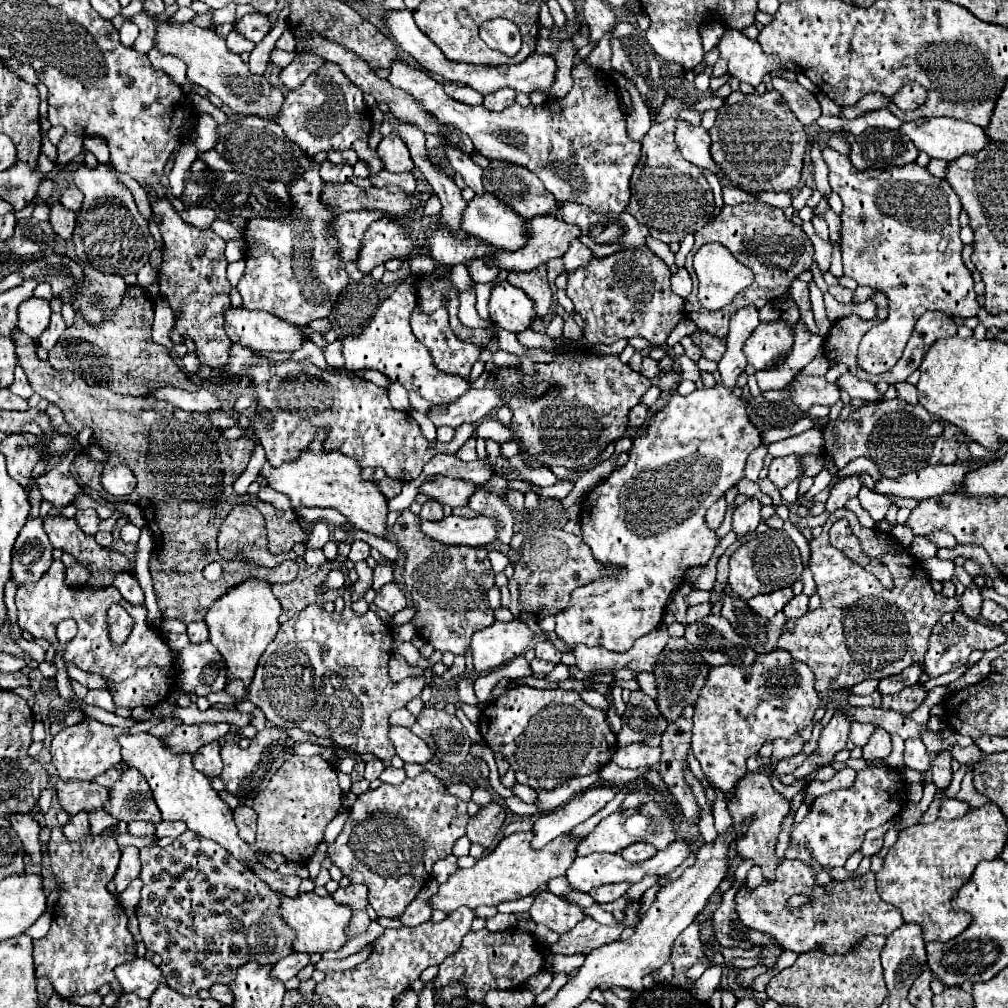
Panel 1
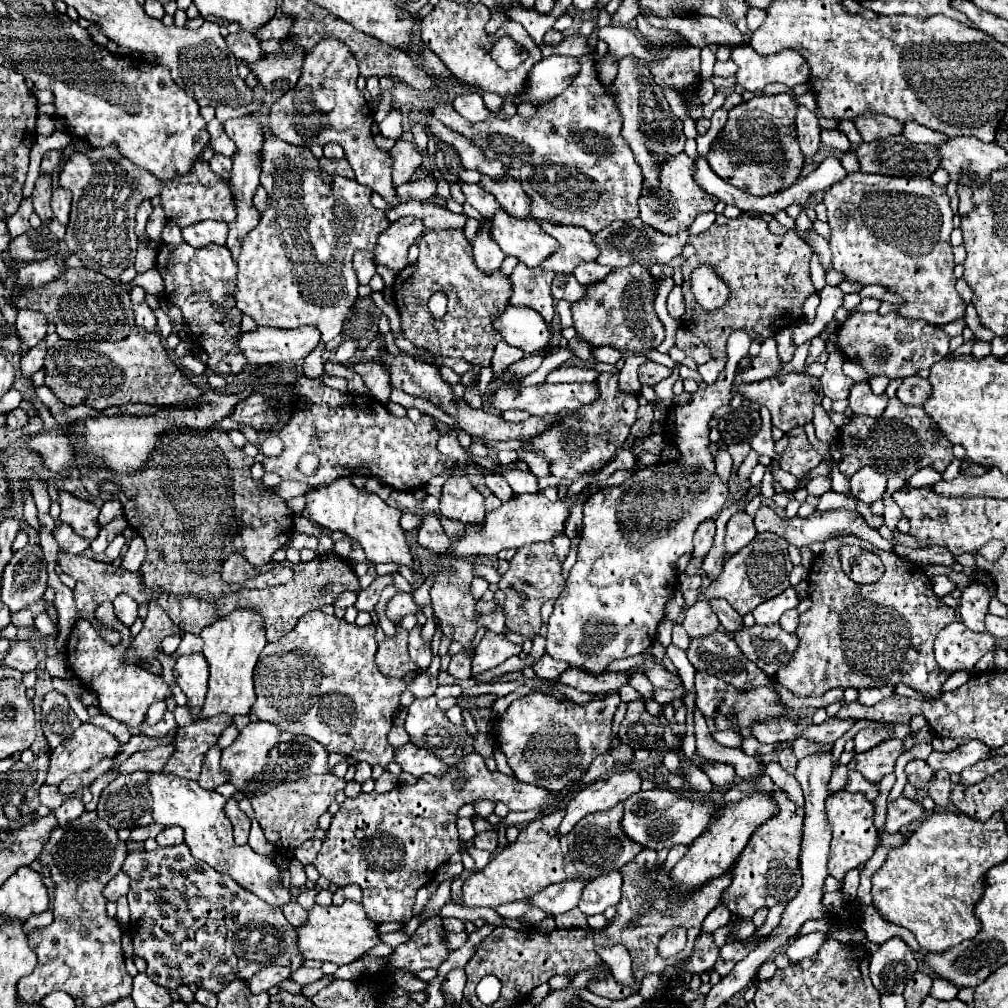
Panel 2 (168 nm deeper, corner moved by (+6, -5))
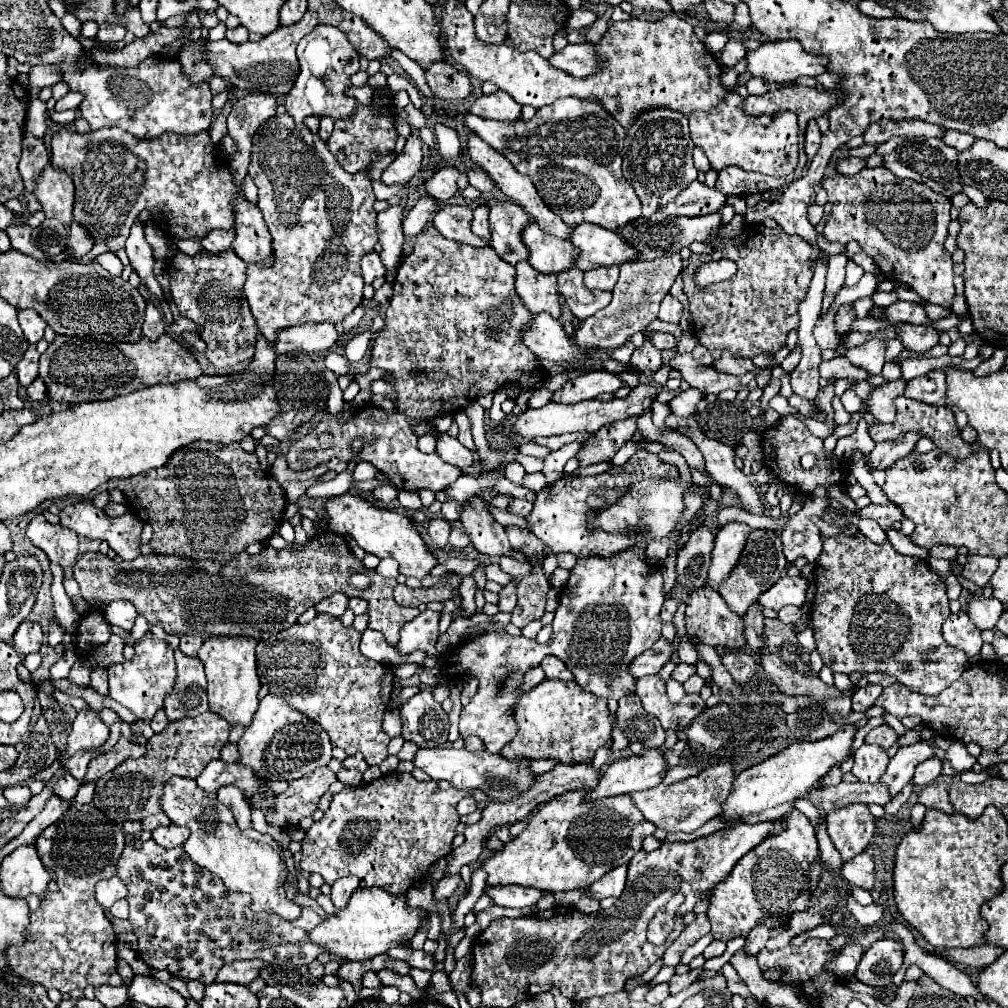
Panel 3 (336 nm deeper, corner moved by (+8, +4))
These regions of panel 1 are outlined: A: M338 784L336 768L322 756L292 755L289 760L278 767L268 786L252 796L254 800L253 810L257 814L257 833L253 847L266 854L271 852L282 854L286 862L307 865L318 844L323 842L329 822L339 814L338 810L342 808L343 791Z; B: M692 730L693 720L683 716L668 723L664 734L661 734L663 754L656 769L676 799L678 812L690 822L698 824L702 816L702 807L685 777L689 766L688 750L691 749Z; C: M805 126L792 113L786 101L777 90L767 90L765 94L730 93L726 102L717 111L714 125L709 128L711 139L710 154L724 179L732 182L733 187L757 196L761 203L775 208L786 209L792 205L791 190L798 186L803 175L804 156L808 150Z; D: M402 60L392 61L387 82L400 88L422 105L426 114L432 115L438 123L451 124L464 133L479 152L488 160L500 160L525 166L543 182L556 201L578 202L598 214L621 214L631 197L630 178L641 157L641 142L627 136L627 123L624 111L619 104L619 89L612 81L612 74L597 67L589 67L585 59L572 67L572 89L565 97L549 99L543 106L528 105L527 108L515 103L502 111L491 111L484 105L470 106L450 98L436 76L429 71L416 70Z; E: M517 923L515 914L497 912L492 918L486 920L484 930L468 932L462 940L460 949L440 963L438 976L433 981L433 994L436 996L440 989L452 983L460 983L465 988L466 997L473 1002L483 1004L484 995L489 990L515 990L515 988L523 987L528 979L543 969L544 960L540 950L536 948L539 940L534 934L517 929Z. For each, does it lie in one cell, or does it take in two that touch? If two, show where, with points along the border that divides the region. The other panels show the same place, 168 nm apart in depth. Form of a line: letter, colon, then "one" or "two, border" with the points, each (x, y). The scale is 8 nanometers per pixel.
A: one
B: one
C: two, border (790, 192), (765, 191), (755, 195)
D: one
E: two, border (515, 928), (502, 931), (486, 929)

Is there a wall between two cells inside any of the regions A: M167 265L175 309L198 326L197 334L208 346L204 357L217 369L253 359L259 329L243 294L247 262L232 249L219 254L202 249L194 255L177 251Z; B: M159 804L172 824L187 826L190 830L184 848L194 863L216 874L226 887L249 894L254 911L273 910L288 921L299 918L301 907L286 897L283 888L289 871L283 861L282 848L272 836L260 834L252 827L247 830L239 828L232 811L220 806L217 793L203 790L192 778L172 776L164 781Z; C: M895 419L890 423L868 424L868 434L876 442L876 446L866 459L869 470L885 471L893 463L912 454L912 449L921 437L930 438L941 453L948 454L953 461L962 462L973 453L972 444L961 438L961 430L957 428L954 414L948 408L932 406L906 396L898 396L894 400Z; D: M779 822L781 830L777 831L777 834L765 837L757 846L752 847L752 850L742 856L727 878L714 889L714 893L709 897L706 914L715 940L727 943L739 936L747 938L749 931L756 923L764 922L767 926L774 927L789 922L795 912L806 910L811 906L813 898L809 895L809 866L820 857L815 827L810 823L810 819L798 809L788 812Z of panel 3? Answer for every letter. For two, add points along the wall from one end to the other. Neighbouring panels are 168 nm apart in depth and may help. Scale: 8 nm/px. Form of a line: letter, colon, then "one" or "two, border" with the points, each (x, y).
A: one
B: one
C: two, border (921, 436), (916, 432), (909, 432), (894, 441), (886, 440), (876, 445)
D: one

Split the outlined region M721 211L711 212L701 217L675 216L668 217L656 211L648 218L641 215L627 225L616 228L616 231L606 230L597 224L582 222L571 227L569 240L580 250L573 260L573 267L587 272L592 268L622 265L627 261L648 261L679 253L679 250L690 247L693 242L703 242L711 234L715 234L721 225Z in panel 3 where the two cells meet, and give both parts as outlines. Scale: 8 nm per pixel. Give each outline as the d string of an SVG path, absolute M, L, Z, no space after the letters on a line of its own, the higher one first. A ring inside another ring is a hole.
M720 210L701 217L668 217L666 214L656 211L648 218L641 215L639 218L627 222L627 225L617 227L615 234L617 238L621 238L621 241L627 242L637 250L635 261L648 261L677 254L682 248L690 247L693 242L707 240L722 226L721 217Z
M582 222L571 227L569 240L580 250L573 260L573 267L587 272L592 268L622 265L635 260L637 250L617 238L615 231L597 224Z

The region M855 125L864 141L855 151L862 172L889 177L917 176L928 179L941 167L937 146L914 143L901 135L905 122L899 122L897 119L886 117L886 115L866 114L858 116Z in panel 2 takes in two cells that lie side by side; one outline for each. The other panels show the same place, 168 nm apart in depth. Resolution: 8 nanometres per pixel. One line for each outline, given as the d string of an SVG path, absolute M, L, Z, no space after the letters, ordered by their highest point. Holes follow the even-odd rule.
M866 114L858 116L855 125L859 134L862 135L863 141L870 143L874 140L902 134L905 122L899 122L897 119L886 117L886 115Z
M904 135L889 136L874 142L863 142L855 154L858 156L862 172L885 175L889 177L923 177L928 179L932 173L941 167L938 148L935 145L914 143Z

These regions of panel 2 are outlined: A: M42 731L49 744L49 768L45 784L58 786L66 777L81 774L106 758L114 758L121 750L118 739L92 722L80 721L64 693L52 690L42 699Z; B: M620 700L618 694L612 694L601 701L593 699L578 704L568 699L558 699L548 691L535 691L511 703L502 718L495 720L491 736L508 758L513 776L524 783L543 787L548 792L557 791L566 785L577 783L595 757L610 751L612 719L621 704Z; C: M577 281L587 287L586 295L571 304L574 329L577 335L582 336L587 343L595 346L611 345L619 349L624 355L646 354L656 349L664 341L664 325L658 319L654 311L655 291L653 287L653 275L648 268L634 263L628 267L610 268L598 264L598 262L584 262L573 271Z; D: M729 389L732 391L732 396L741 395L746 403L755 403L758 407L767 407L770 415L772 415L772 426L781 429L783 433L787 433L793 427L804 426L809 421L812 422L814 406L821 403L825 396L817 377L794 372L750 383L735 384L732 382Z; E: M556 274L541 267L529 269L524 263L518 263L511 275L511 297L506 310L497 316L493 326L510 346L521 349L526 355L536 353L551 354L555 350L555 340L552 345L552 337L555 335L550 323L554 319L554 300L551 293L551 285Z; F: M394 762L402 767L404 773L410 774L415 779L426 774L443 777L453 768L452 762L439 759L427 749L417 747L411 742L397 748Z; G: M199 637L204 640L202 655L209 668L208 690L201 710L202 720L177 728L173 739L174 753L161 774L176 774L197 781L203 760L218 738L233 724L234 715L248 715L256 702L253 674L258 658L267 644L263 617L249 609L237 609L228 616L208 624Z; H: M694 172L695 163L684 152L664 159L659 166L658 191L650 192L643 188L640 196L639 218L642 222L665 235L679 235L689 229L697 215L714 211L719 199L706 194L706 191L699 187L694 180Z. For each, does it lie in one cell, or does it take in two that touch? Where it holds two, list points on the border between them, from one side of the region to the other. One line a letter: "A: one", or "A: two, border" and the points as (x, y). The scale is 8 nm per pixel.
A: two, border (83, 722), (69, 736), (50, 750)
B: one
C: two, border (613, 268), (603, 279), (592, 283), (587, 288)
D: one
E: two, border (509, 305), (528, 306), (549, 323)
F: one
G: two, border (231, 717), (228, 714), (220, 713), (203, 718)
H: one

